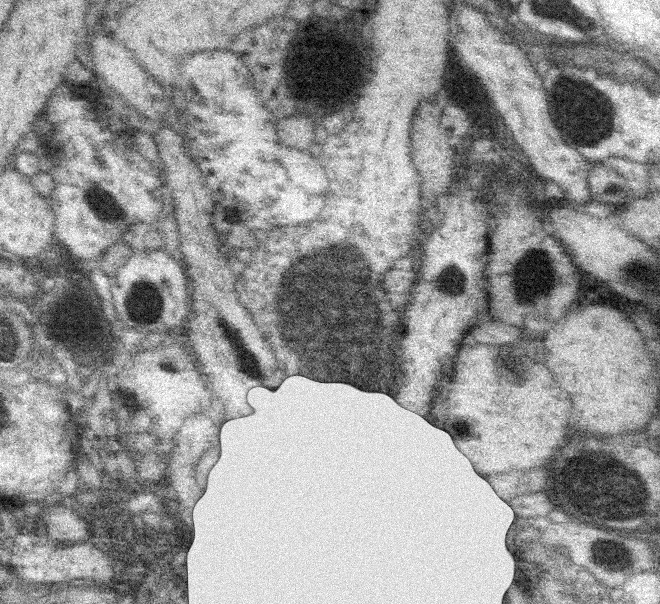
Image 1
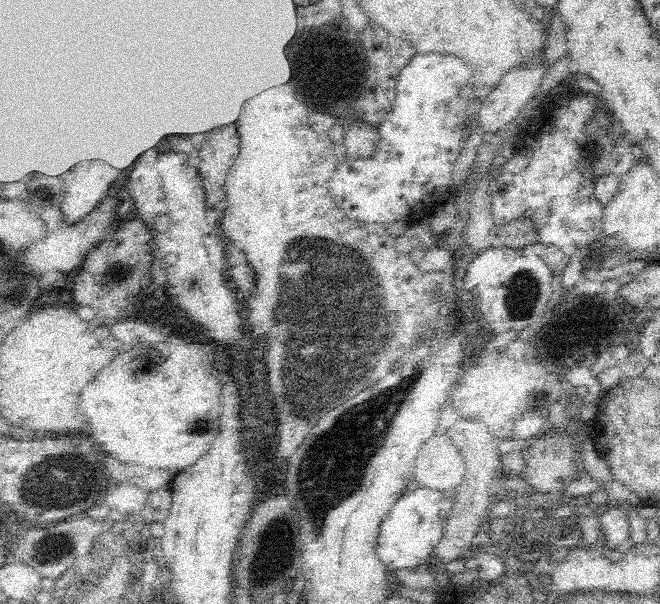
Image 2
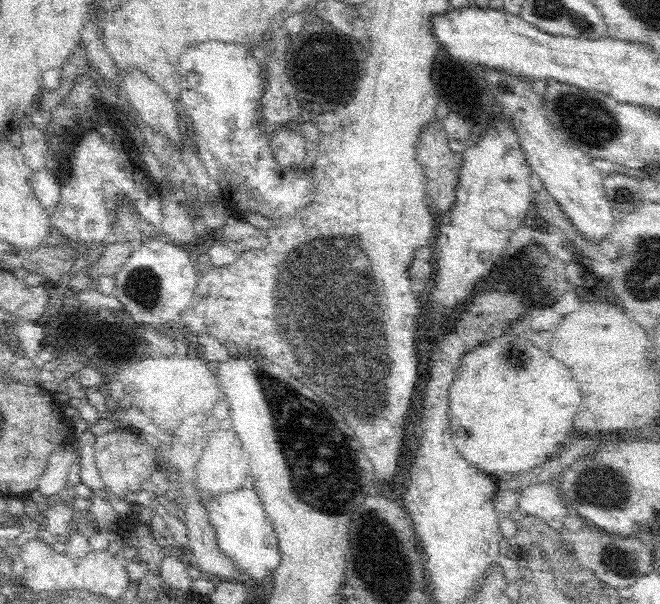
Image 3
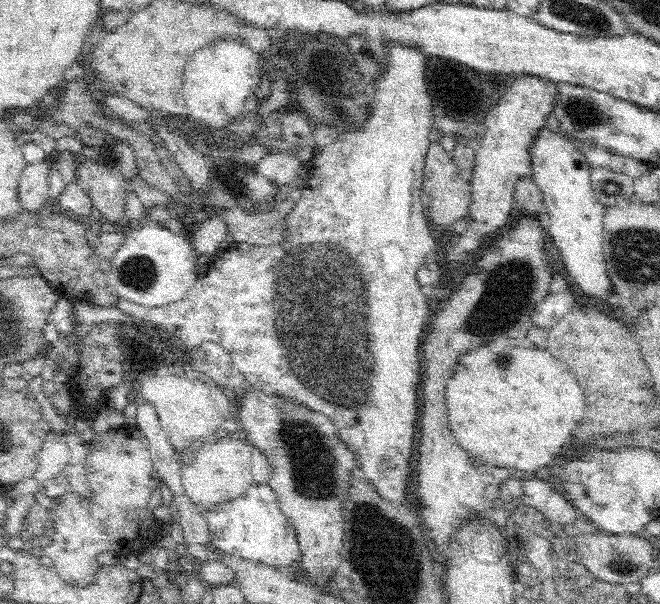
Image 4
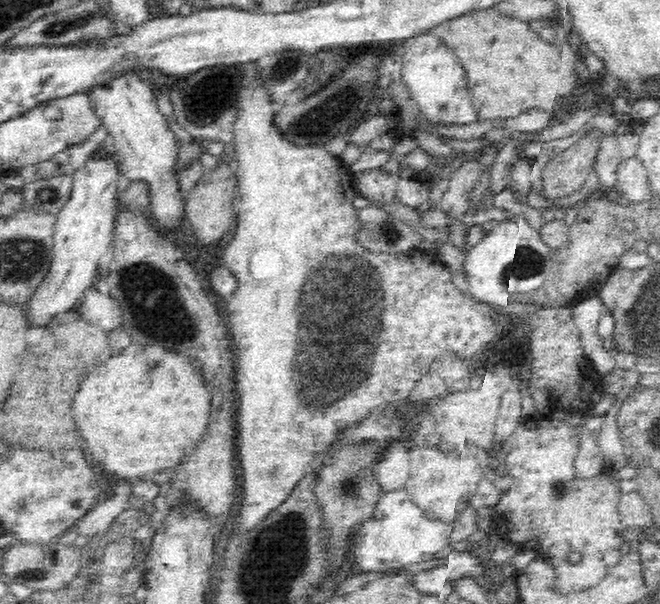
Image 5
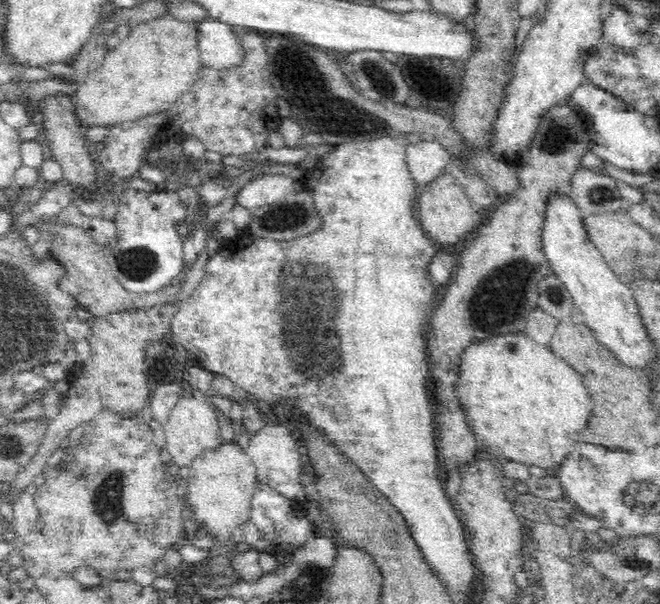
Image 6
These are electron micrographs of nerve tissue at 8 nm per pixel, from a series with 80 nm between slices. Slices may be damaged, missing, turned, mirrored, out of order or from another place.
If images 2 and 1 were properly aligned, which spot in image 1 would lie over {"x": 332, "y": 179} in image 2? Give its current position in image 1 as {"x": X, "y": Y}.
{"x": 321, "y": 180}

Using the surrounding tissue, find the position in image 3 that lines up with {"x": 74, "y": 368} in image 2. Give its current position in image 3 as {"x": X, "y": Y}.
{"x": 584, "y": 364}

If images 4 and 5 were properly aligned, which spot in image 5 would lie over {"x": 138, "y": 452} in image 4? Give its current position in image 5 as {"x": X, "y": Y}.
{"x": 522, "y": 444}

